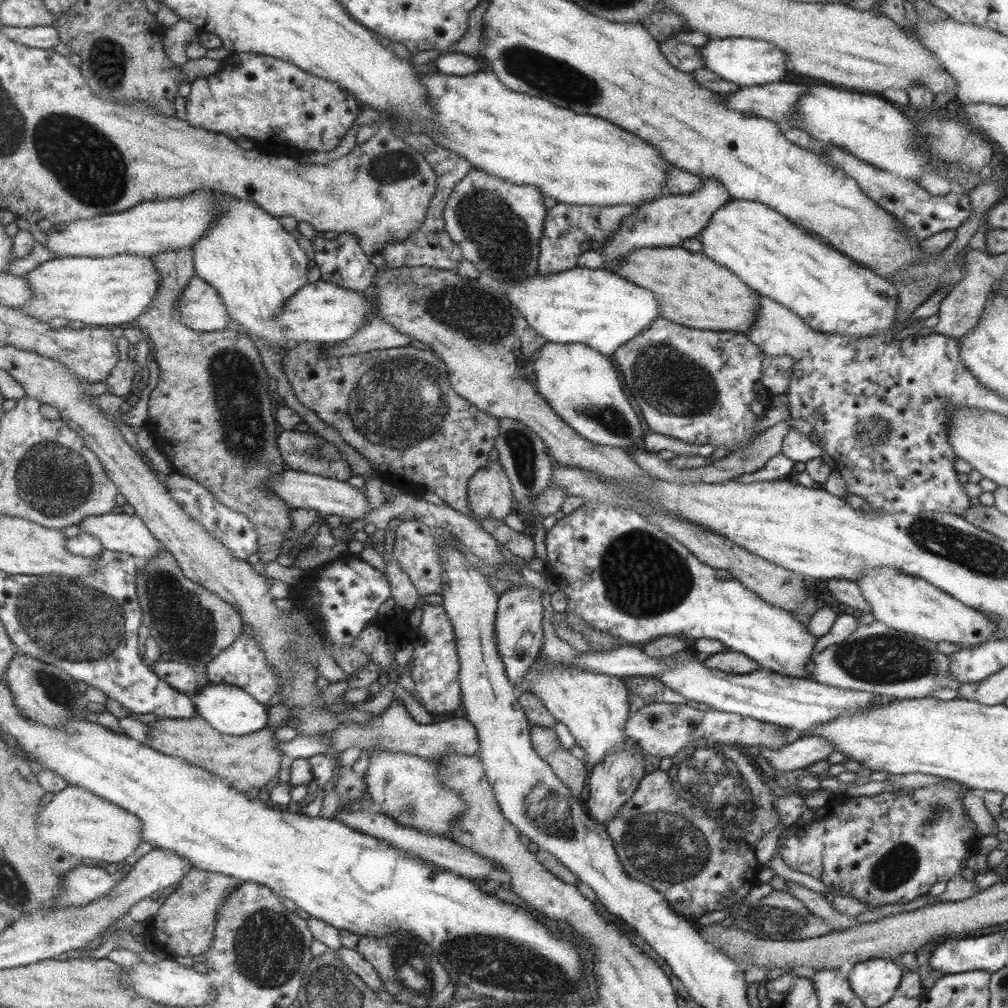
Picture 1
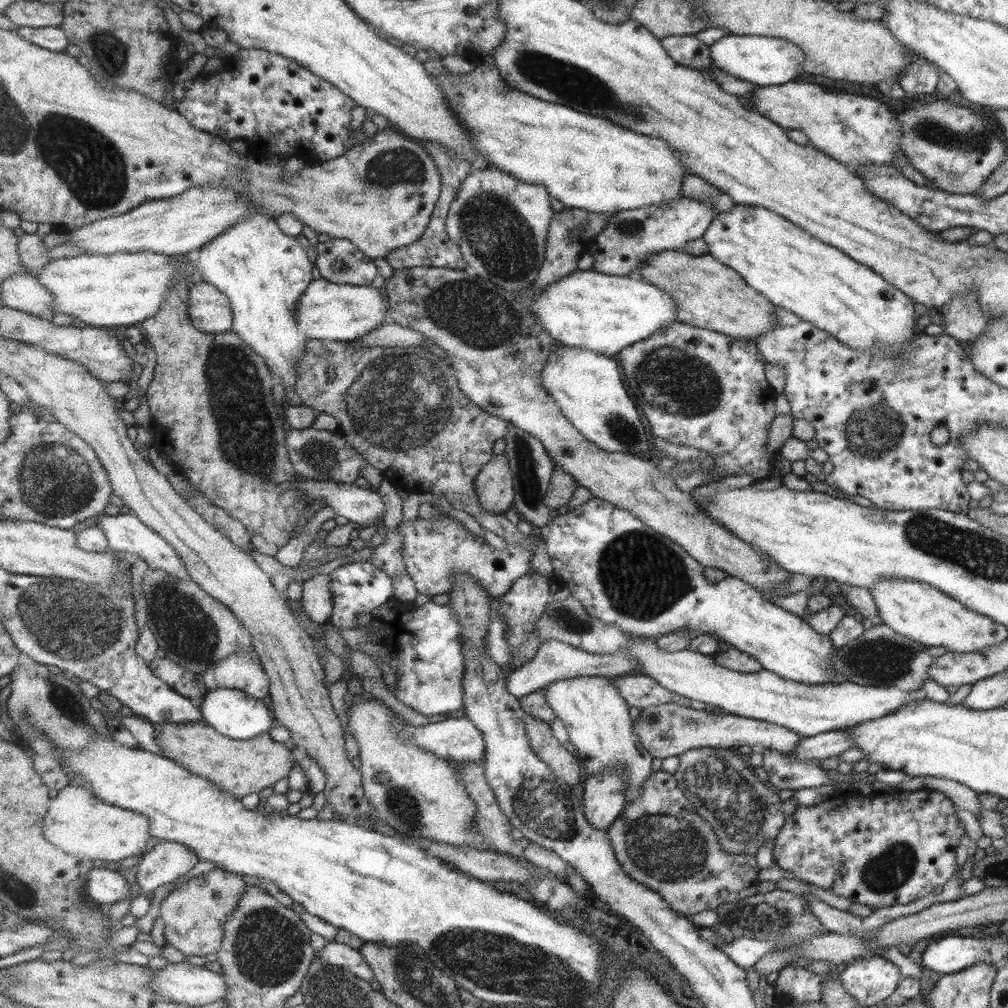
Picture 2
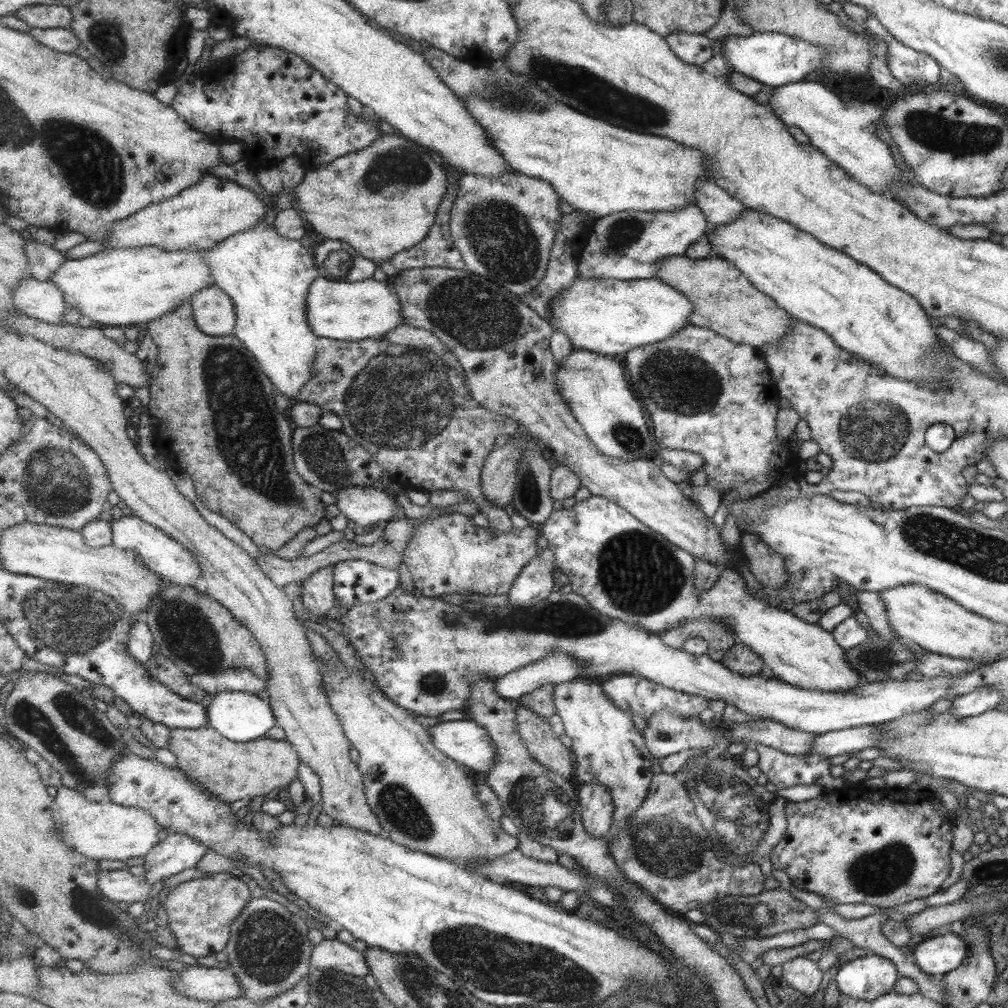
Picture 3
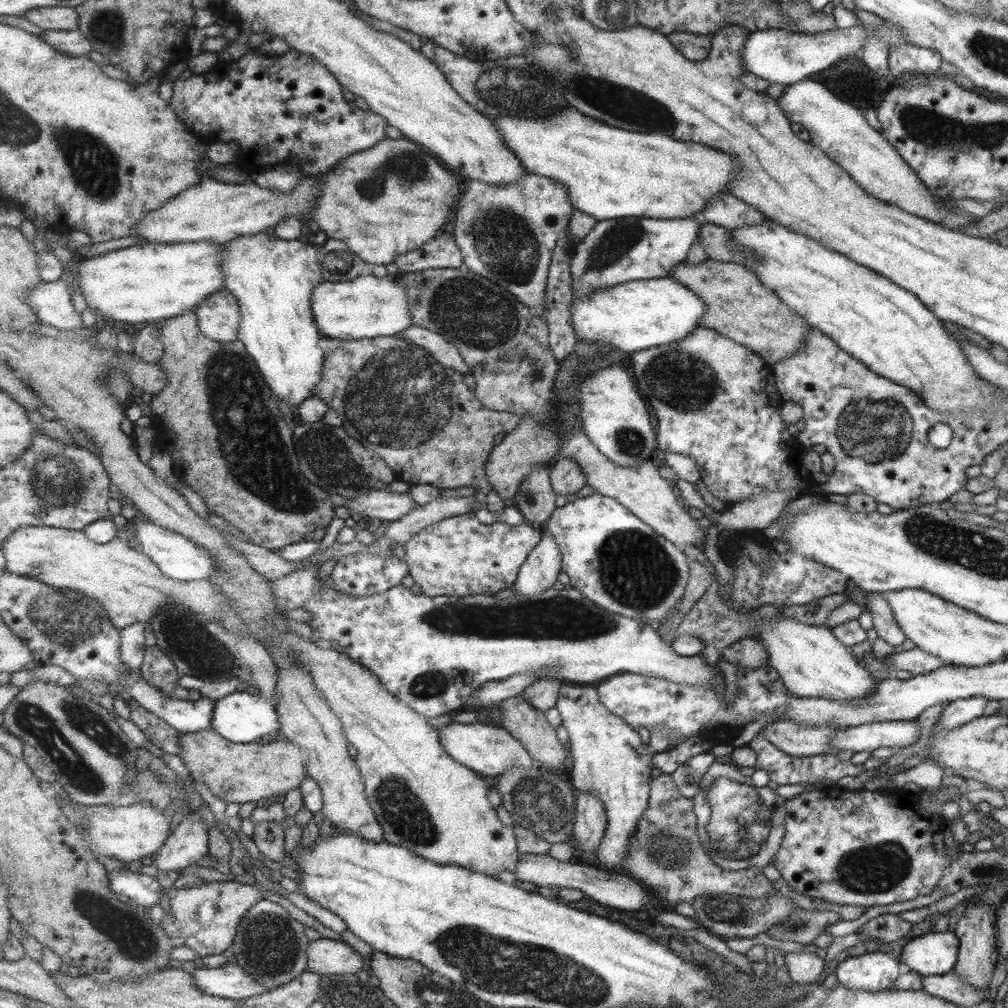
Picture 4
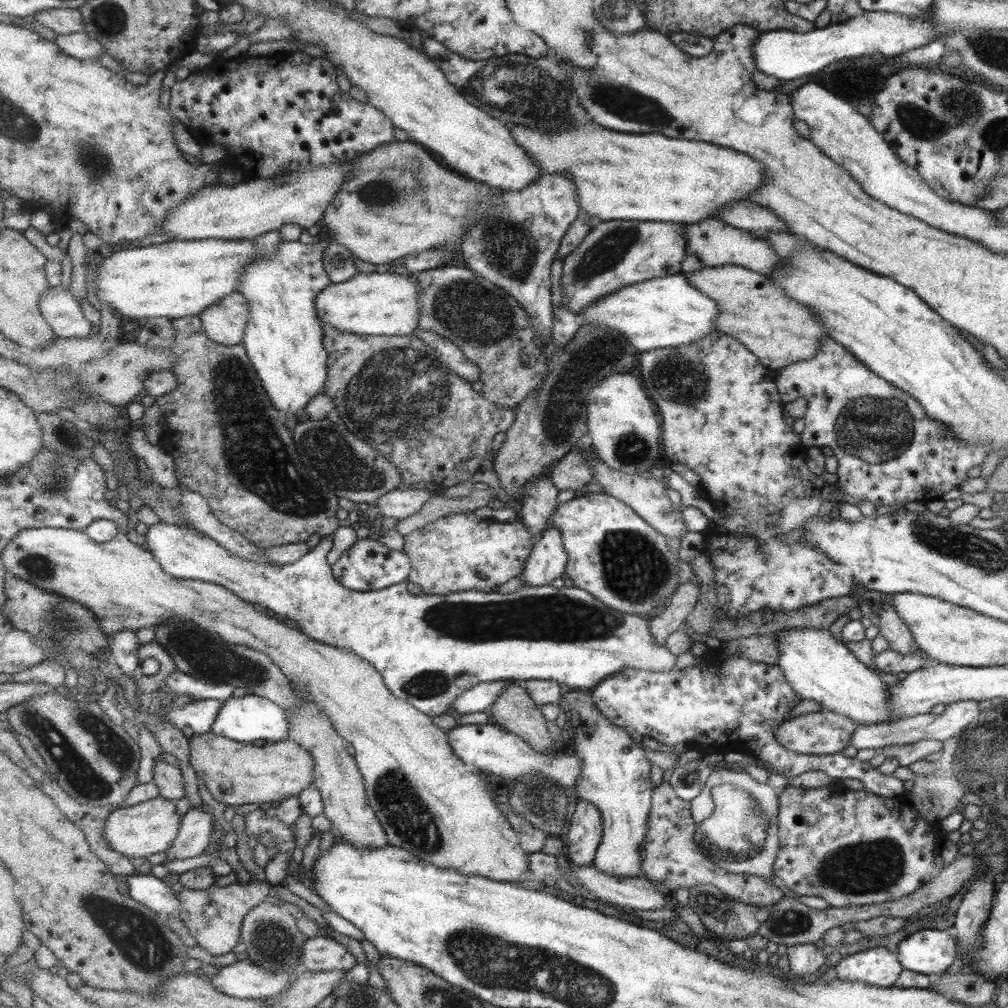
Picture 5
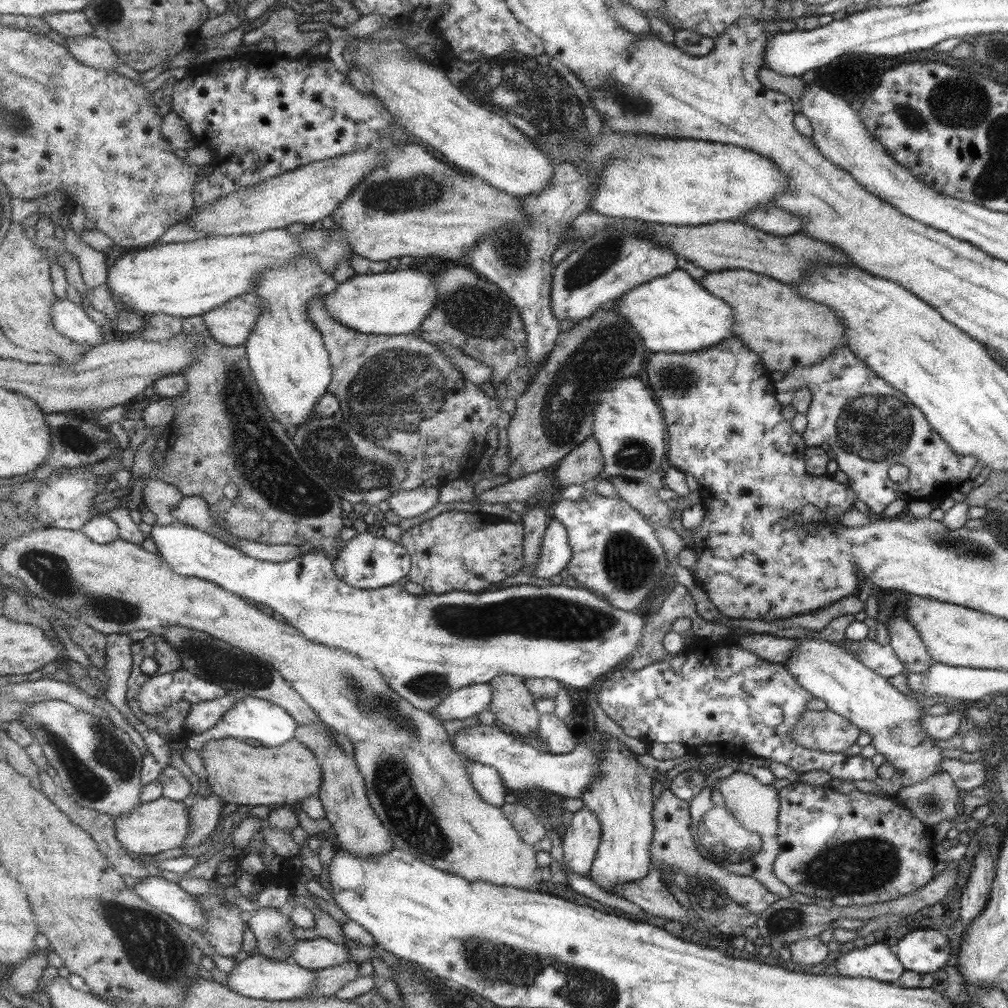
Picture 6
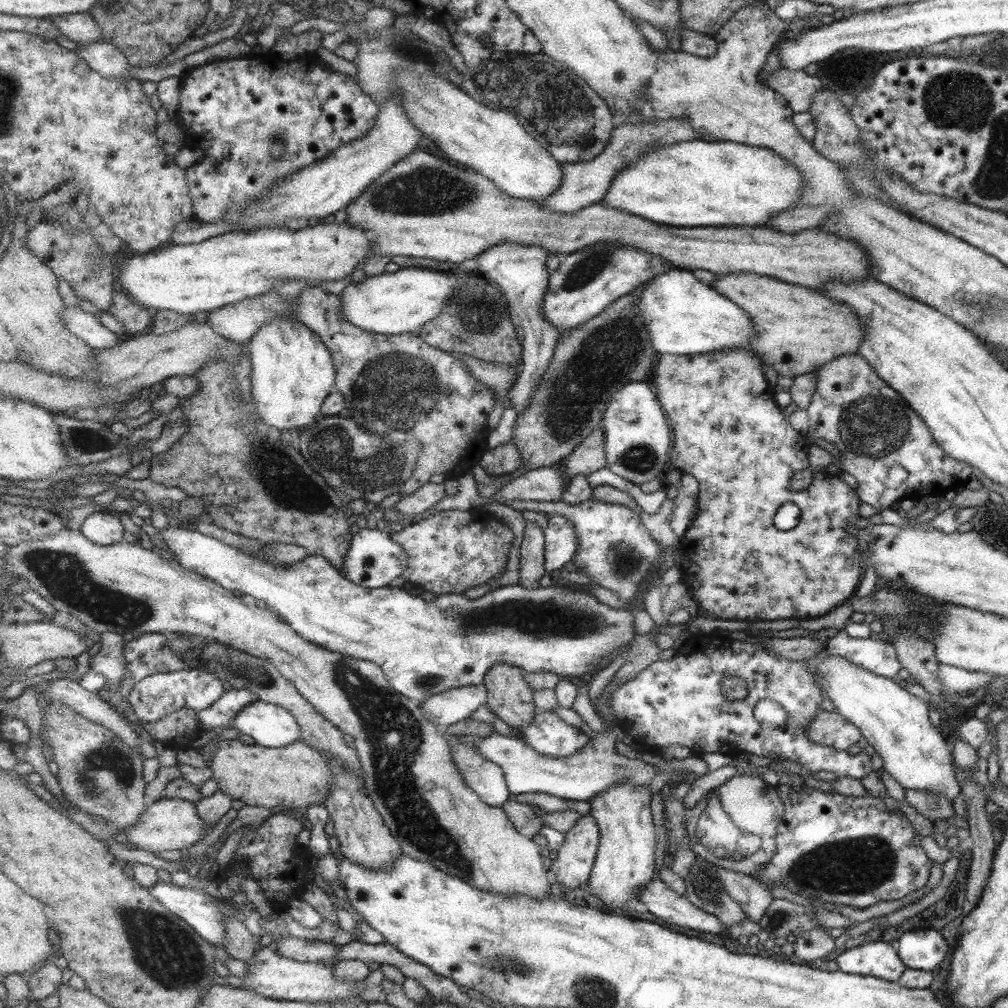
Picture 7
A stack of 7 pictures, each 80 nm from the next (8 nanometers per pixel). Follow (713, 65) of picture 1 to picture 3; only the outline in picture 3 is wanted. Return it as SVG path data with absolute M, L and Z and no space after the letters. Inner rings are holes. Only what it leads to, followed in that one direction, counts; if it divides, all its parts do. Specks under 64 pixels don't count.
M755 32L749 36L729 35L724 38L723 53L733 71L773 89L789 82L797 82L807 72L818 72L820 62L824 59L824 50L820 44L797 40L796 37L779 32Z

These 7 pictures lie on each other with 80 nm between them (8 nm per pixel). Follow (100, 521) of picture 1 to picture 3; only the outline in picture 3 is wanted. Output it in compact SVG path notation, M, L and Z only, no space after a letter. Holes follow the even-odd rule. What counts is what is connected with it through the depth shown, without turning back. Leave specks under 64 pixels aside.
M135 514L122 515L118 519L111 519L110 525L113 533L112 544L124 550L136 550L144 564L149 565L160 576L185 587L202 585L202 570L200 564L196 561L196 557L183 544L173 540L173 537L169 536L167 532L145 522Z

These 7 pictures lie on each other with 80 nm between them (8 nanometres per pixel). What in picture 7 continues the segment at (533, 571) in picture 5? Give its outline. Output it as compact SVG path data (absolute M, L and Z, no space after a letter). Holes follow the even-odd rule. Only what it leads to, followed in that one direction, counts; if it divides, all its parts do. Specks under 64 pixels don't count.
M560 514L547 516L544 534L543 568L544 574L557 573L561 568L568 567L575 556L575 529L571 521Z

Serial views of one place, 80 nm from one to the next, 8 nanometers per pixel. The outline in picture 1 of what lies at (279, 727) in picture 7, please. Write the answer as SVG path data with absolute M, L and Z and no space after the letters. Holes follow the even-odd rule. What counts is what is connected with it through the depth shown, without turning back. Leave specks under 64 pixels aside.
M207 683L193 696L196 701L197 716L203 717L219 732L233 736L247 736L267 728L269 724L268 706L237 685Z

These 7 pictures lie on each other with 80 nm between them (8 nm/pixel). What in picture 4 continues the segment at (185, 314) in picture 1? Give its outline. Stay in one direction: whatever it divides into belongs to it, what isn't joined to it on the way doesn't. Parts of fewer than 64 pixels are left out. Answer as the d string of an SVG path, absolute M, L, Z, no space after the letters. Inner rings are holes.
M221 289L197 303L196 315L201 332L217 342L239 340L241 307L237 297L227 289Z

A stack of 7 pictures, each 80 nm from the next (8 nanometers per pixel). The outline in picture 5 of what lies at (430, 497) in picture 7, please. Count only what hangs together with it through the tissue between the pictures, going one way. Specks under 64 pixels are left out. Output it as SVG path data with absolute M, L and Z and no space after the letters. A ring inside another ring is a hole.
M393 489L381 495L373 505L376 505L380 516L400 521L417 514L429 497L432 496L425 489Z

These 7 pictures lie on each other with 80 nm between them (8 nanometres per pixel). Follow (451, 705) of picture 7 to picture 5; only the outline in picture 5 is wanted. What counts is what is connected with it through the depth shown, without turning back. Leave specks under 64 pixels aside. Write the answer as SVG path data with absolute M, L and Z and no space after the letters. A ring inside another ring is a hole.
M510 680L479 683L465 691L449 708L448 714L460 716L471 712L490 713L502 692L508 688Z

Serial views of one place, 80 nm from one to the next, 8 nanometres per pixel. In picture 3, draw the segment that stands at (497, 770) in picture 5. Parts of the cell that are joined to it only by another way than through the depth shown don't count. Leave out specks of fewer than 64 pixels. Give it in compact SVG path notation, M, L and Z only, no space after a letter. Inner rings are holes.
M473 719L443 721L429 729L433 744L472 773L484 776L494 765L495 745L488 730Z

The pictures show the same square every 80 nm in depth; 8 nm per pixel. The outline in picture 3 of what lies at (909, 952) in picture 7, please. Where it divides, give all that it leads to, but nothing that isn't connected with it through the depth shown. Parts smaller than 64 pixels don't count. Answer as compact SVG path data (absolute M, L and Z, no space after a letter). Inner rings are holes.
M945 934L917 944L911 958L923 972L940 976L959 967L968 951L969 946L962 936Z

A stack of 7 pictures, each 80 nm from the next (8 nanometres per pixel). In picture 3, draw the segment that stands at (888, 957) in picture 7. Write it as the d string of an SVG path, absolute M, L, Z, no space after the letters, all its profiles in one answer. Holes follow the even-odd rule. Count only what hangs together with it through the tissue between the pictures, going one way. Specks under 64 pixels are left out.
M874 955L846 961L837 971L834 981L838 990L849 998L875 1000L893 991L897 975L892 961Z

